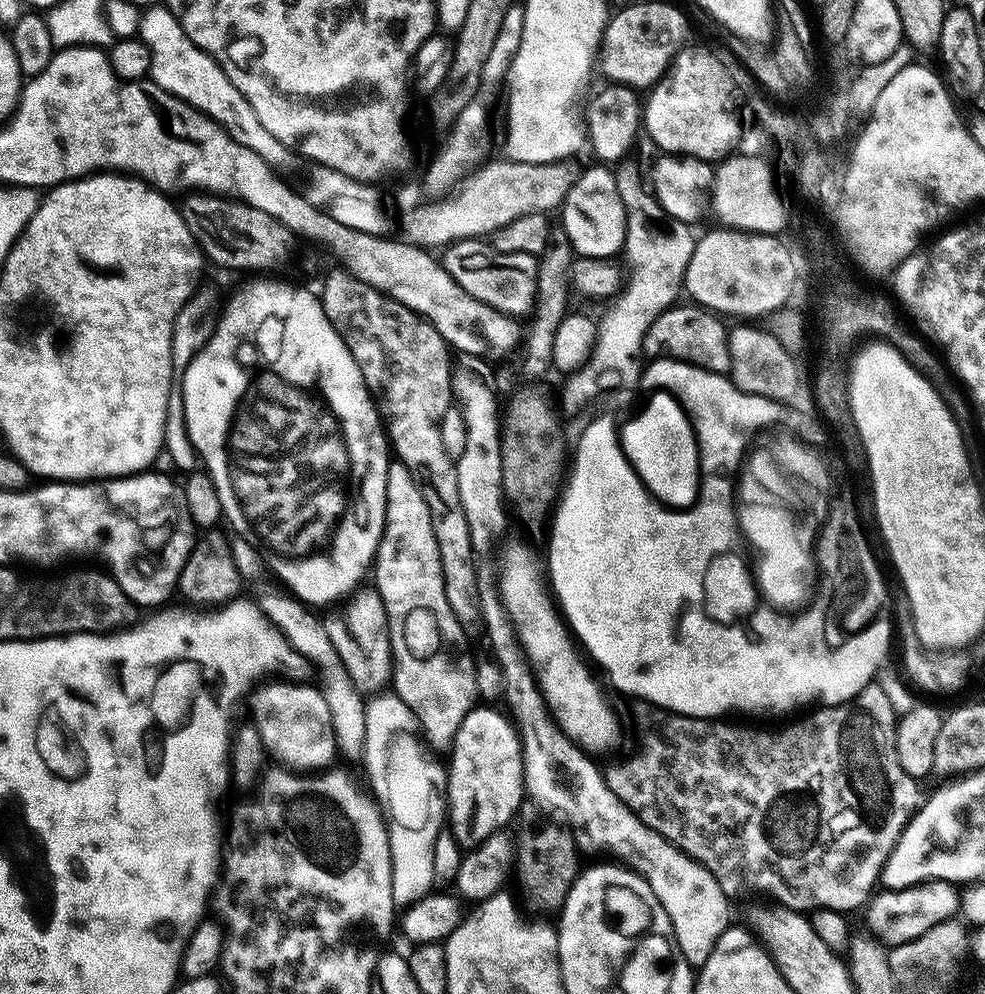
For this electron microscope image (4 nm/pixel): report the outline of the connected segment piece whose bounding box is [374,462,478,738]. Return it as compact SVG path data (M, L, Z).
M399 462L388 465L384 533L376 551L374 576L375 572L374 587L380 593L388 615L388 633L394 661L395 695L400 696L402 702L406 702L406 706L410 706L410 710L425 733L441 732L445 738L451 738L462 726L466 714L478 704L476 660L468 653L469 637L464 627L460 625L458 618L454 618L450 602L446 602L446 590L442 582L442 562L438 554L438 538L434 538L430 506L426 506L426 498L422 498L408 467Z

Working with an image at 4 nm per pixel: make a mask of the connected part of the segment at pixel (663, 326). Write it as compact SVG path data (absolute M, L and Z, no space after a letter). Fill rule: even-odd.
M699 306L667 308L644 335L643 355L648 358L667 358L681 360L699 368L721 374L730 373L729 329L724 328L725 321L717 313Z

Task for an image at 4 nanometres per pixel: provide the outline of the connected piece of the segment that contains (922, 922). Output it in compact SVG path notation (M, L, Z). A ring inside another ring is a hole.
M925 880L913 888L880 890L866 905L868 928L873 937L885 946L905 944L930 930L934 926L951 920L960 912L961 893L957 885L946 880Z

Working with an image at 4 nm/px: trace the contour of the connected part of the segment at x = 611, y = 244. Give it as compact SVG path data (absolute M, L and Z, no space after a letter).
M598 170L594 177L587 175L584 182L573 186L564 199L562 208L565 211L562 231L569 236L572 251L577 257L612 258L616 251L619 253L623 249L624 233L628 231L628 214L624 211L624 200L620 196L620 189L616 187L616 176L613 173Z

